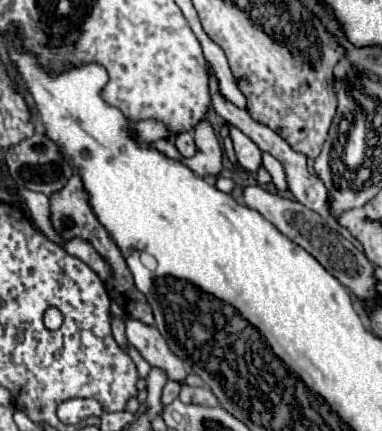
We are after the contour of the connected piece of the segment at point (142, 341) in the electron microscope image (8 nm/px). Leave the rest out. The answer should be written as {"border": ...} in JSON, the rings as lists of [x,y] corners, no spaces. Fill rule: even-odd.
{"border":[[[127,317],[125,321],[127,327],[127,339],[129,343],[141,353],[141,357],[151,365],[151,367],[159,367],[167,373],[167,379],[177,381],[177,383],[185,383],[187,373],[183,369],[183,363],[179,357],[175,357],[165,339],[161,337],[161,333],[155,327],[143,325],[137,319]]]}

